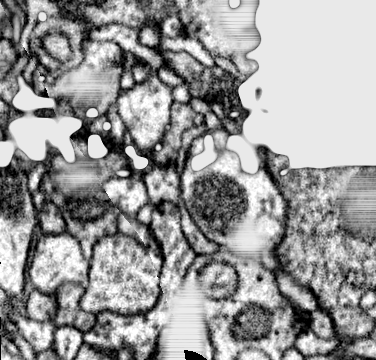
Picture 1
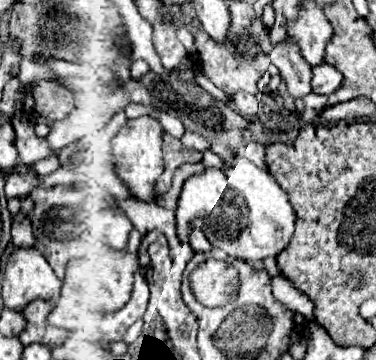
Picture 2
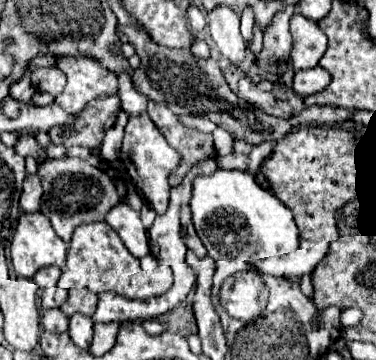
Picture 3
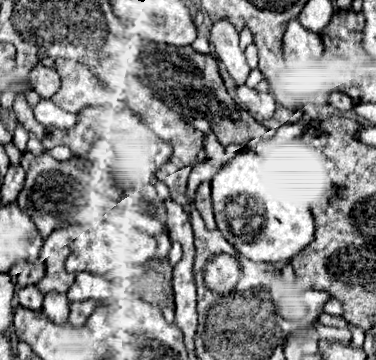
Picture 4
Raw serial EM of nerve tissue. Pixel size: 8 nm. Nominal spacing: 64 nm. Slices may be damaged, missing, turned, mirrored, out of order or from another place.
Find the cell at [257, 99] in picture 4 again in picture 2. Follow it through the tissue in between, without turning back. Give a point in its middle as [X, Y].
[247, 105]

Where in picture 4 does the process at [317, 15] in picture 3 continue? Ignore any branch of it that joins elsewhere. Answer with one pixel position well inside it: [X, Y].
[318, 14]

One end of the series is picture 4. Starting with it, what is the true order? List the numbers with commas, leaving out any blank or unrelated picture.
4, 3, 2, 1

